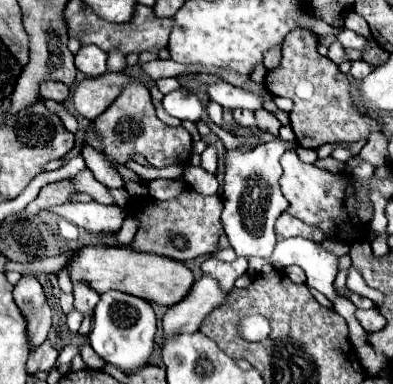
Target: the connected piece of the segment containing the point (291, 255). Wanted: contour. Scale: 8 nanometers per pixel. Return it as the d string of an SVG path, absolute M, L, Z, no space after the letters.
M290 237L290 239L284 239L280 241L276 247L274 247L274 255L270 255L270 259L266 259L268 265L276 267L290 267L290 265L298 265L306 271L306 277L308 277L308 285L314 287L316 291L320 291L324 297L328 297L332 303L334 303L334 311L338 311L342 317L346 317L348 321L348 329L350 329L350 343L354 343L356 349L360 349L366 339L362 339L364 335L364 329L360 327L360 323L354 319L354 307L350 307L350 301L344 299L344 297L338 297L336 291L334 291L334 279L336 279L336 273L338 273L338 257L326 249L322 249L318 243L310 241L310 239L302 239L302 237Z

